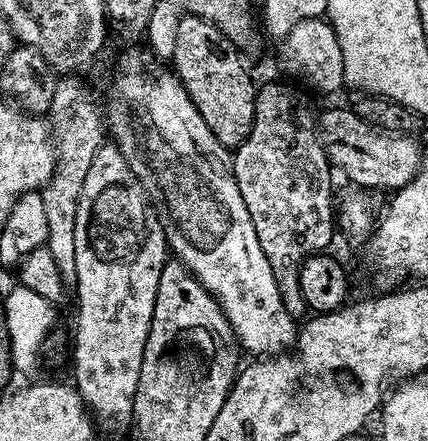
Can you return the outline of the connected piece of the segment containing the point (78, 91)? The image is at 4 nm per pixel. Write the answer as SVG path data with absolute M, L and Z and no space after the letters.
M62 76L54 87L47 120L53 135L53 147L57 150L57 165L53 168L51 179L46 183L44 189L40 190L49 224L45 245L49 247L51 256L58 264L62 279L66 283L76 282L77 279L75 275L75 214L79 211L79 195L83 195L83 183L87 180L87 170L91 168L91 163L95 163L95 155L100 151L107 137L107 121L103 116L102 102L97 102L93 98L92 91L77 77L80 76Z

